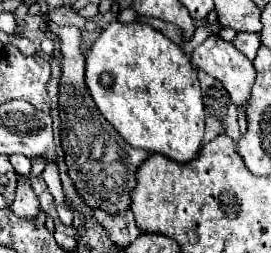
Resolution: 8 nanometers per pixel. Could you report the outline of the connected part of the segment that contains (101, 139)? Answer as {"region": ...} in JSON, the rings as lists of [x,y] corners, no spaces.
{"region":[[[52,27],[52,31],[56,35],[60,35],[62,39],[62,53],[64,53],[64,61],[62,61],[62,79],[60,79],[60,119],[62,119],[62,149],[66,153],[66,163],[68,163],[68,171],[70,177],[76,185],[76,189],[82,195],[82,201],[86,207],[94,209],[106,209],[106,211],[126,211],[130,205],[130,193],[136,185],[134,179],[134,171],[138,169],[138,165],[150,155],[144,149],[134,149],[130,147],[120,135],[118,131],[100,115],[98,107],[94,105],[86,85],[84,85],[84,55],[80,53],[80,29],[76,27]]]}

